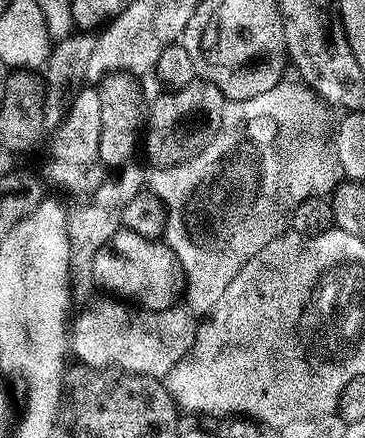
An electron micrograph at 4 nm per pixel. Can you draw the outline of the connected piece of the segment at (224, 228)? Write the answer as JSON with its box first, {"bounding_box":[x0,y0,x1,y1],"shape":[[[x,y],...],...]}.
{"bounding_box":[148,80,339,312],"shape":[[[283,80],[278,82],[276,88],[268,88],[268,92],[260,92],[260,96],[252,96],[248,100],[227,101],[216,136],[200,153],[189,158],[187,162],[181,162],[175,166],[160,166],[149,171],[151,174],[148,174],[148,189],[151,194],[155,194],[166,205],[168,211],[168,226],[170,229],[168,245],[174,249],[174,255],[180,260],[182,271],[186,274],[185,301],[188,300],[195,302],[198,306],[203,306],[203,311],[209,312],[214,309],[214,306],[220,300],[220,296],[224,296],[228,284],[232,284],[232,280],[240,272],[240,268],[244,268],[244,264],[248,264],[248,260],[252,260],[252,256],[256,256],[256,252],[260,252],[260,248],[272,244],[272,240],[276,240],[282,234],[287,233],[296,207],[304,204],[304,200],[309,198],[329,196],[338,187],[339,181],[336,177],[334,178],[334,170],[336,174],[334,130],[332,129],[332,122],[326,119],[327,103],[320,100],[317,91],[306,85],[304,81],[295,81]]]}

